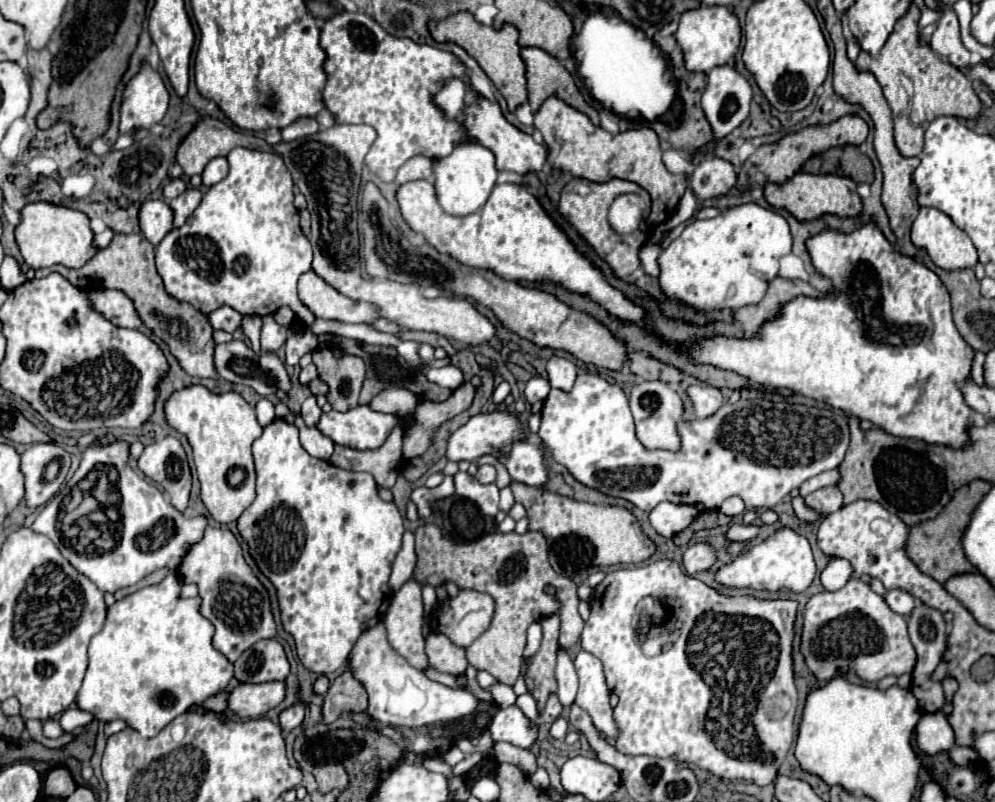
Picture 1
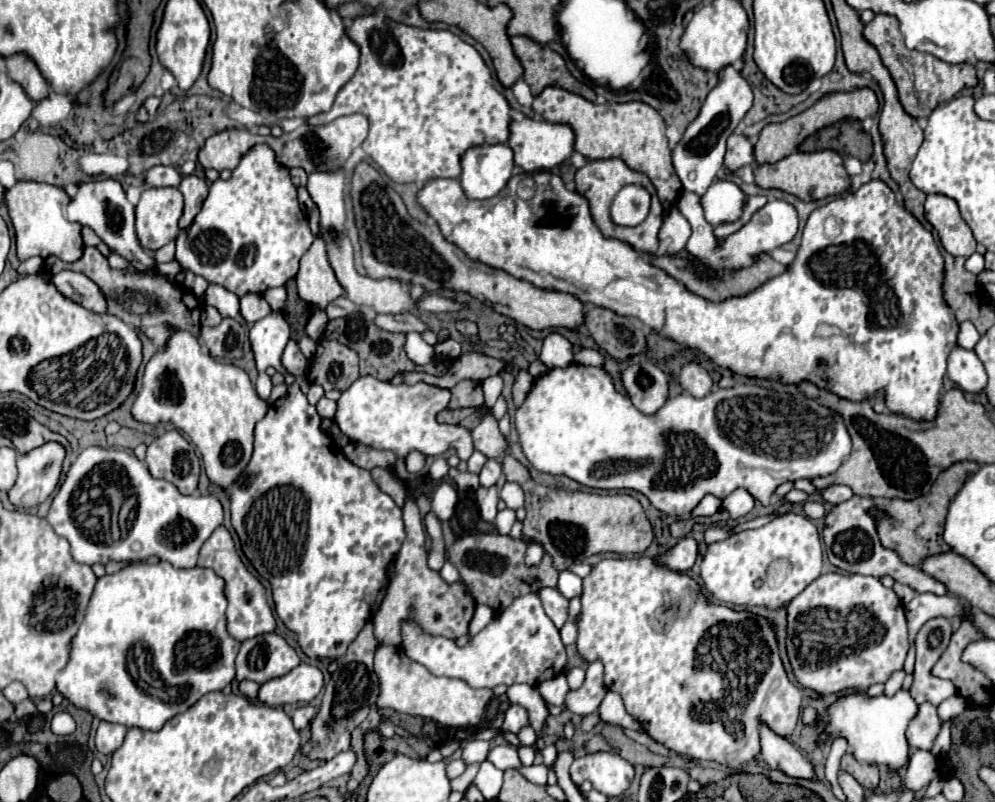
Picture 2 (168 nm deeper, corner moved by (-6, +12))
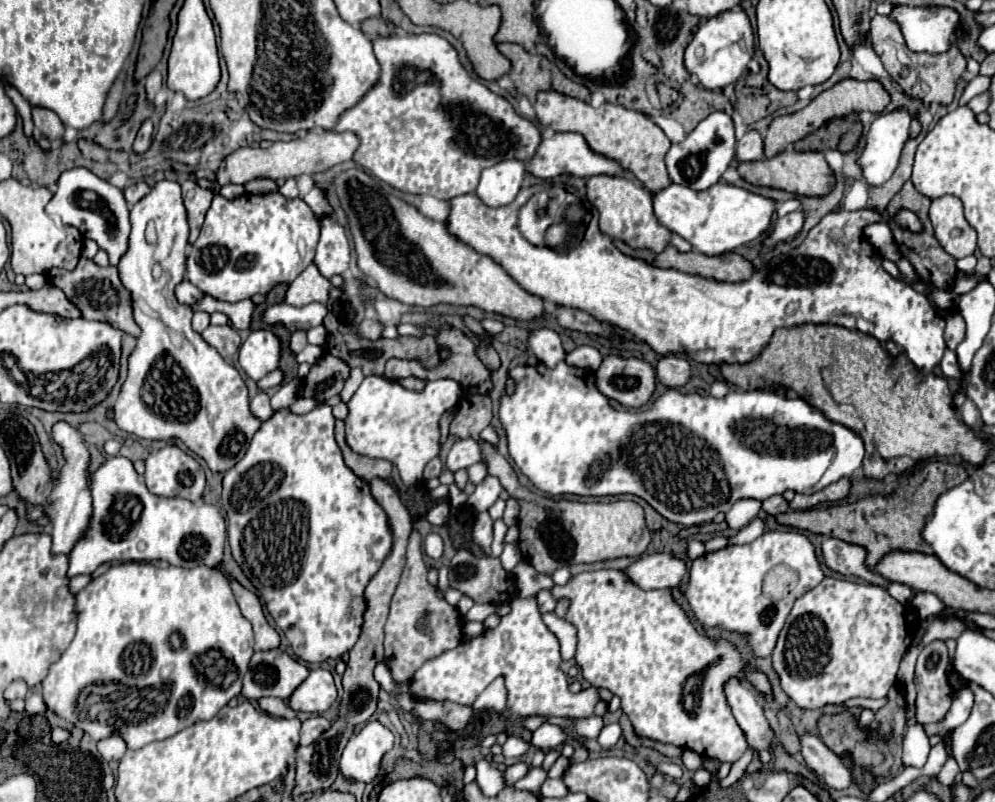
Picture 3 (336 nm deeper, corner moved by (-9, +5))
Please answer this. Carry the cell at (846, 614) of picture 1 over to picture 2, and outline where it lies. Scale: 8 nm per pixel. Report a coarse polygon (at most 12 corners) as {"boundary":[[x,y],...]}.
{"boundary":[[824,574],[788,604],[804,688],[902,670],[904,606],[874,576]]}

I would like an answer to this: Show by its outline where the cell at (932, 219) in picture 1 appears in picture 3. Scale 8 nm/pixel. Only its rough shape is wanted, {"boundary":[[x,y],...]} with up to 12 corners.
{"boundary":[[957,197],[931,201],[935,237],[951,257],[977,249]]}

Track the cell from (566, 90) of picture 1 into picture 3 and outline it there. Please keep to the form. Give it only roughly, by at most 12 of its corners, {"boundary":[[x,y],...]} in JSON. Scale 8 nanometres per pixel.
{"boundary":[[499,43],[509,77],[531,103],[539,91],[559,91],[589,103],[585,85],[567,79],[543,55]]}

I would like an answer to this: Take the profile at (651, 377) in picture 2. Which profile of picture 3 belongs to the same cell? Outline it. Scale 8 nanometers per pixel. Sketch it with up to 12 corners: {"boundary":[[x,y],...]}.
{"boundary":[[605,355],[595,387],[623,407],[643,407],[655,371],[637,357]]}

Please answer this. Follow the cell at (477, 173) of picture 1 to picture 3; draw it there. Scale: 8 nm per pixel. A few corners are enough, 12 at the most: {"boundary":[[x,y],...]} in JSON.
{"boundary":[[501,161],[483,169],[477,197],[489,207],[511,203],[525,163]]}

